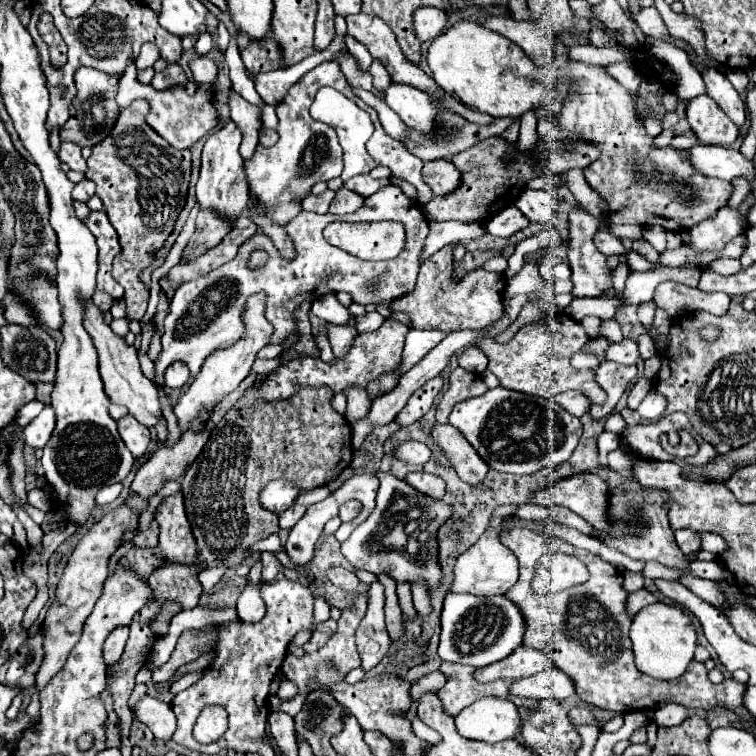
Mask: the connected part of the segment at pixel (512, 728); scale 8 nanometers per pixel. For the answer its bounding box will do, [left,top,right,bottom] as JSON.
[455,698,521,742]

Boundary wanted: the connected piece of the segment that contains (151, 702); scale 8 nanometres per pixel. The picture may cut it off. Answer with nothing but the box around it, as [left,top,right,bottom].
[131,694,177,742]

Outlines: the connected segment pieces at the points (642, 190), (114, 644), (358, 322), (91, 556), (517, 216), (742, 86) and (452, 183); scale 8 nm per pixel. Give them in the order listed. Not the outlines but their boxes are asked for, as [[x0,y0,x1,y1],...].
[[557,62,733,232],[105,628,129,664],[355,312,381,332],[37,504,137,688],[487,206,529,238],[725,70,749,92],[423,160,461,196]]

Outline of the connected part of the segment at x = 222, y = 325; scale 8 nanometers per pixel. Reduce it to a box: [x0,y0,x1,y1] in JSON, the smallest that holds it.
[155,186,429,386]

